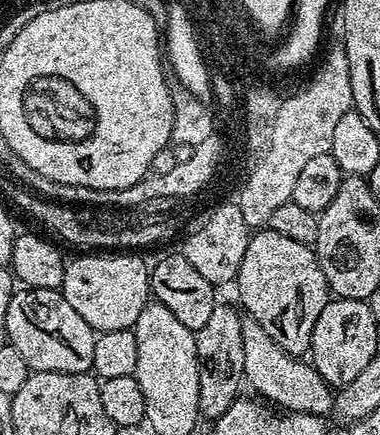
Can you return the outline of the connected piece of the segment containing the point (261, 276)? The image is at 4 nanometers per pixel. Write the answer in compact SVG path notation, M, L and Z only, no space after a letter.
M269 228L259 229L251 233L250 243L244 252L244 258L240 260L236 287L238 286L238 298L242 301L242 306L246 309L245 313L249 317L255 318L268 332L268 336L286 350L291 356L302 356L310 349L310 337L312 328L324 312L328 301L328 287L326 277L320 268L318 258L314 255L313 249L304 243L297 243L296 240L289 239L288 236L282 236L280 232Z

